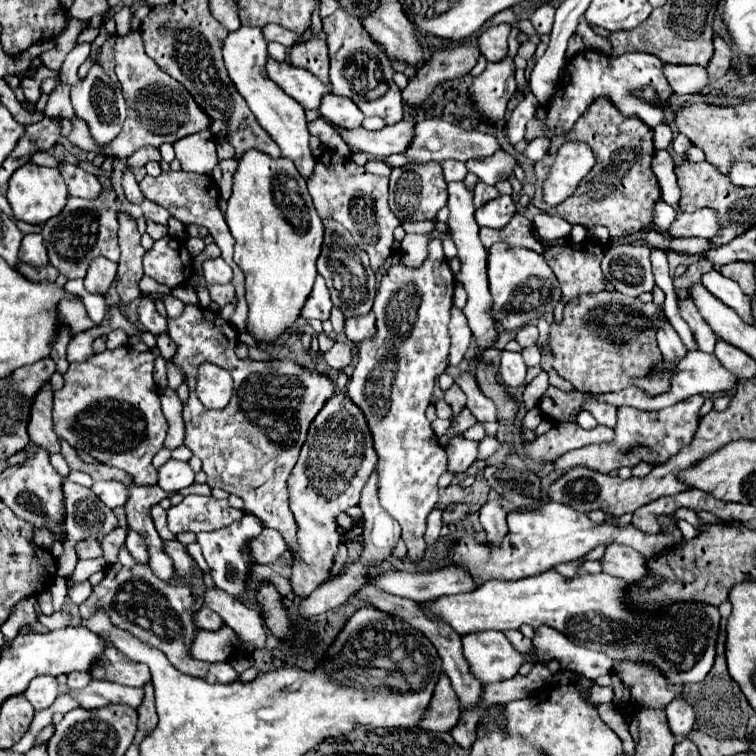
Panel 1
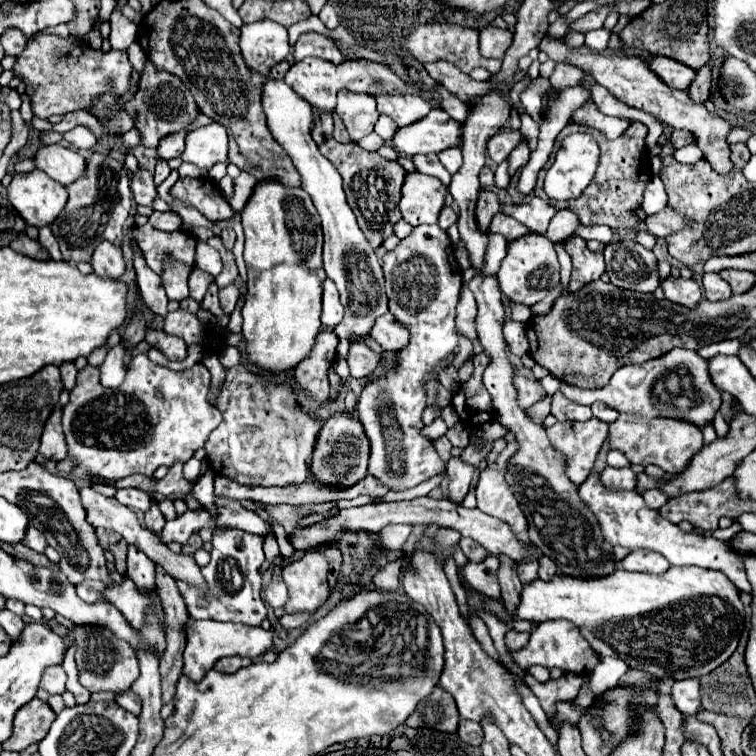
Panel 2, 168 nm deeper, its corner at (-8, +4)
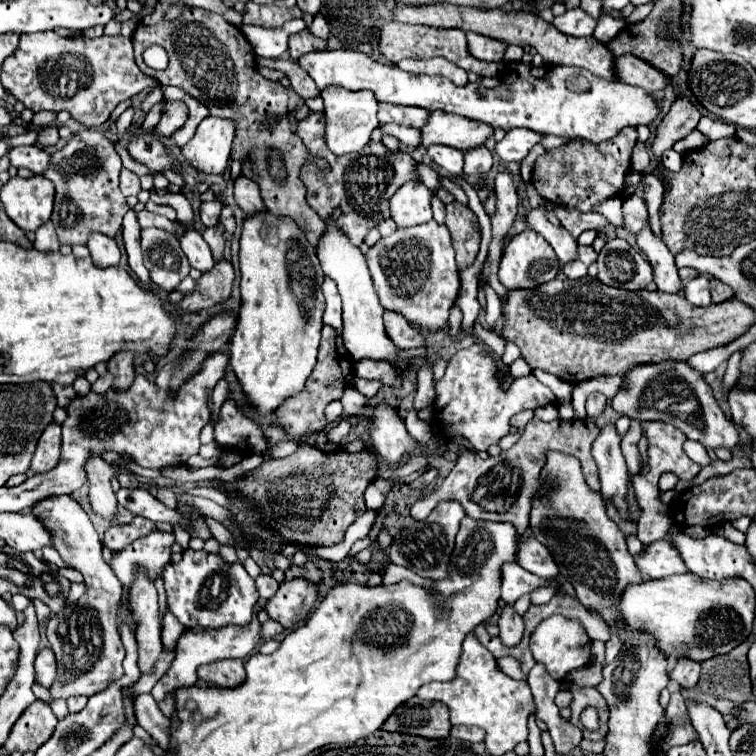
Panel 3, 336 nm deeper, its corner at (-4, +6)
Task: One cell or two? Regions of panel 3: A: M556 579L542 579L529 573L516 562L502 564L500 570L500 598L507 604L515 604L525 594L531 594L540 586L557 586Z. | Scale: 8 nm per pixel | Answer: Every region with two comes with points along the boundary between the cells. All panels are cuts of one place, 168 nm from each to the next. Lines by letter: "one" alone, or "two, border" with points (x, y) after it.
A: one

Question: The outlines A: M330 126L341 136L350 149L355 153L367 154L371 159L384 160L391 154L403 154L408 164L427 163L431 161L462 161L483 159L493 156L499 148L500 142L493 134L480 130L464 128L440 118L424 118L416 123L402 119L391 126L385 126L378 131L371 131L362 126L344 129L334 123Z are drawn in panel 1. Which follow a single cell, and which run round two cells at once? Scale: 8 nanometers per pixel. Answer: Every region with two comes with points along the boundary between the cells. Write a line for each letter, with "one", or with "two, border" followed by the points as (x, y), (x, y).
A: two, border (414, 122), (411, 138), (403, 153)

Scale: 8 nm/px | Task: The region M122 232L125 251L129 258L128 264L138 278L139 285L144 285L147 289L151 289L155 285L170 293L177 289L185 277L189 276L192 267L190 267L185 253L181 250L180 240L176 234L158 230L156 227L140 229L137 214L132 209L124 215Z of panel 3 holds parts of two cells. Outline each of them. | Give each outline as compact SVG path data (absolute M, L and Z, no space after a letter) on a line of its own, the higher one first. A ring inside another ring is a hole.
M131 209L124 215L122 221L122 235L125 251L129 258L129 267L133 270L134 275L138 278L139 285L151 289L153 282L149 276L149 270L145 268L144 256L141 250L141 231L137 222L137 214Z
M156 227L142 230L141 250L153 285L167 293L175 291L179 283L189 276L192 267L181 250L176 234Z

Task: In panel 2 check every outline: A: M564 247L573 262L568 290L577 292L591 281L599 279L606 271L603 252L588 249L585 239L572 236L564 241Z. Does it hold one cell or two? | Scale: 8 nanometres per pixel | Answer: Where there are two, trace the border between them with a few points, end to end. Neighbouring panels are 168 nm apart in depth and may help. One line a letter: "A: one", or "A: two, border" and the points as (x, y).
A: one

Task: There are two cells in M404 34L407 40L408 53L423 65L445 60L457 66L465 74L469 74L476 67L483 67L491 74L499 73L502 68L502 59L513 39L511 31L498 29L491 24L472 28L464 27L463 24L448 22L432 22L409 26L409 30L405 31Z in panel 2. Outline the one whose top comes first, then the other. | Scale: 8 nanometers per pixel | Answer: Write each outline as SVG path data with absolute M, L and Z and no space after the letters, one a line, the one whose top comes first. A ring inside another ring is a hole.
M432 22L409 26L409 30L405 31L404 34L407 40L406 48L408 53L423 65L445 60L457 66L465 74L469 74L476 67L483 67L491 74L501 71L502 60L483 57L479 52L479 27L472 28L464 27L463 24Z
M491 24L479 27L479 52L483 57L502 60L512 39L513 33L508 29L498 29Z

